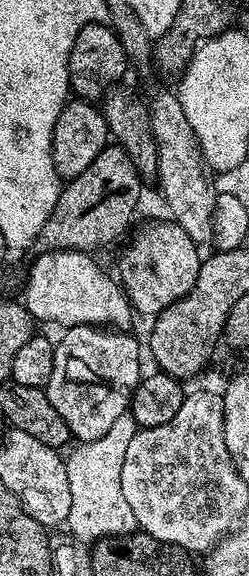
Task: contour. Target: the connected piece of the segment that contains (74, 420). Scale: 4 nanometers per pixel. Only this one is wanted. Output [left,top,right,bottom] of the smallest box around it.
[47,324,143,442]

